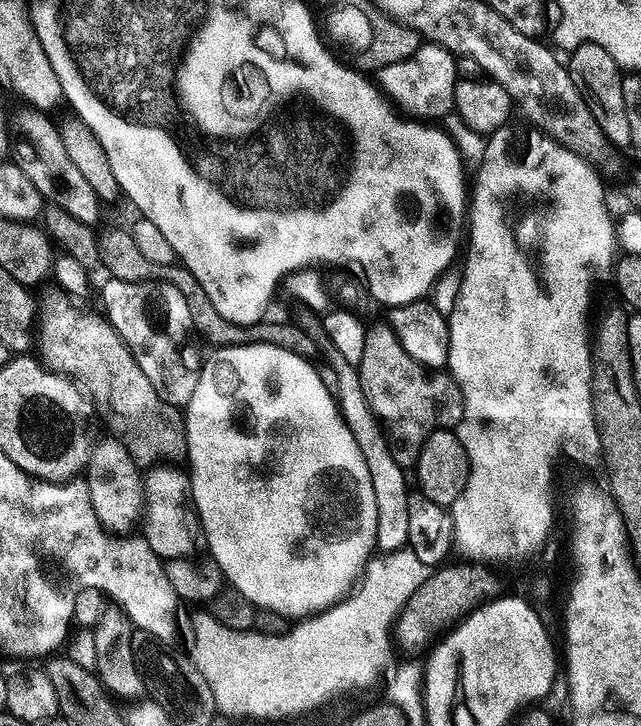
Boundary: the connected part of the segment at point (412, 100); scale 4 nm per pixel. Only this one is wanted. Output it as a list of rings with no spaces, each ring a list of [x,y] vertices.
[[[421,43],[419,50],[402,62],[379,69],[378,84],[397,105],[416,118],[439,121],[439,116],[452,116],[456,106],[457,57],[447,52],[441,44]]]

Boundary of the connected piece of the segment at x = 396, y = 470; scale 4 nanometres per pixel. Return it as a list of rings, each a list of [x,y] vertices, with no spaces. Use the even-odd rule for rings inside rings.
[[[329,347],[326,352],[327,365],[338,374],[338,392],[335,397],[344,416],[346,426],[350,426],[350,434],[354,434],[354,442],[358,442],[358,450],[362,450],[362,459],[366,462],[366,470],[370,472],[370,483],[374,486],[374,503],[378,506],[378,528],[376,530],[376,547],[381,553],[395,554],[407,545],[410,534],[408,511],[408,494],[410,485],[406,470],[394,462],[390,454],[388,440],[384,437],[384,429],[380,421],[370,410],[366,402],[366,394],[360,385],[360,374],[357,365],[346,362],[338,350]]]

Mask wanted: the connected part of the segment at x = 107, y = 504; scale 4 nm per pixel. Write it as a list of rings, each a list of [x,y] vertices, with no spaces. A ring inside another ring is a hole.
[[[119,438],[112,440],[100,439],[93,445],[93,450],[88,459],[86,469],[86,483],[90,502],[94,506],[94,514],[100,520],[100,527],[112,534],[128,534],[132,527],[141,523],[144,514],[144,478],[142,469],[130,458],[130,454],[125,450],[124,444]]]

